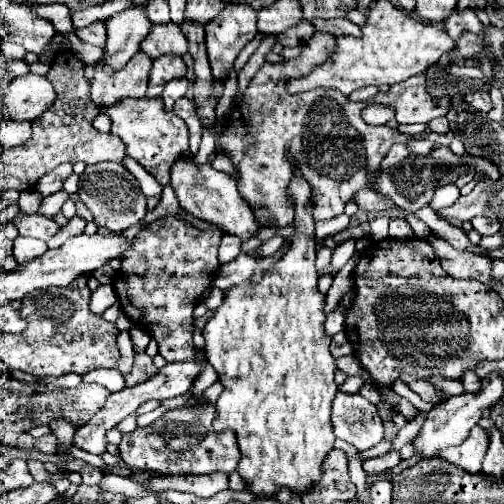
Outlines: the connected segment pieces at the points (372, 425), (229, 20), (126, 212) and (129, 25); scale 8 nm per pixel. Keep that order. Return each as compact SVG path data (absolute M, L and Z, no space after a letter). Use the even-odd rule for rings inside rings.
M338 392L332 404L334 434L358 450L368 450L382 440L384 428L374 404L360 394Z
M246 4L226 8L206 26L206 50L214 80L226 80L238 52L258 34L256 12Z
M98 162L86 166L86 170L80 174L78 196L92 212L94 222L116 234L142 222L142 218L146 216L146 196L142 194L138 180L118 162Z
M140 6L114 14L106 22L108 40L100 58L104 72L122 70L128 64L128 60L140 50L140 42L146 38L150 26L152 24Z

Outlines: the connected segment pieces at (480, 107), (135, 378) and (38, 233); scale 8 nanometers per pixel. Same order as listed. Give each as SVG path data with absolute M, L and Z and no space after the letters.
M486 90L464 96L464 102L466 102L466 104L470 104L472 108L476 108L478 112L488 112L488 110L492 108L492 104L490 104L490 94L488 94Z
M136 354L134 358L134 366L132 370L124 376L126 384L134 386L134 384L140 384L140 382L146 382L150 374L156 374L156 366L152 362L152 358L148 354Z
M18 214L14 218L14 224L20 230L20 236L34 236L44 242L48 242L60 230L60 226L52 218L40 214Z

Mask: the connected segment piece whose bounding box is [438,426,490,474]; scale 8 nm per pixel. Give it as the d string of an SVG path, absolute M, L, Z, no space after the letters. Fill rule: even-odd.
M474 426L470 430L470 436L460 446L446 448L438 452L438 456L464 468L466 472L478 474L482 470L482 460L486 456L488 442L490 442L490 436L486 436L486 430L482 430L480 426Z

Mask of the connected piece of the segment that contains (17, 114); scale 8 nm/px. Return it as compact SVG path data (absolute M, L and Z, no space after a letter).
M30 72L8 84L4 94L4 118L16 122L32 122L46 108L50 108L54 100L56 92L52 82Z

